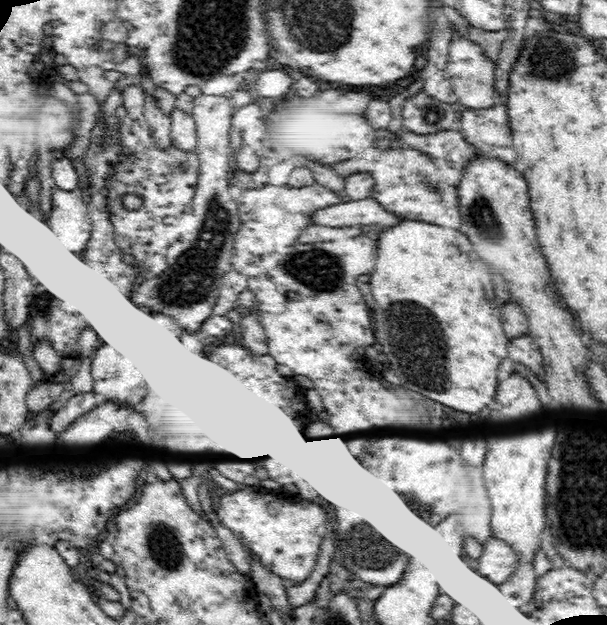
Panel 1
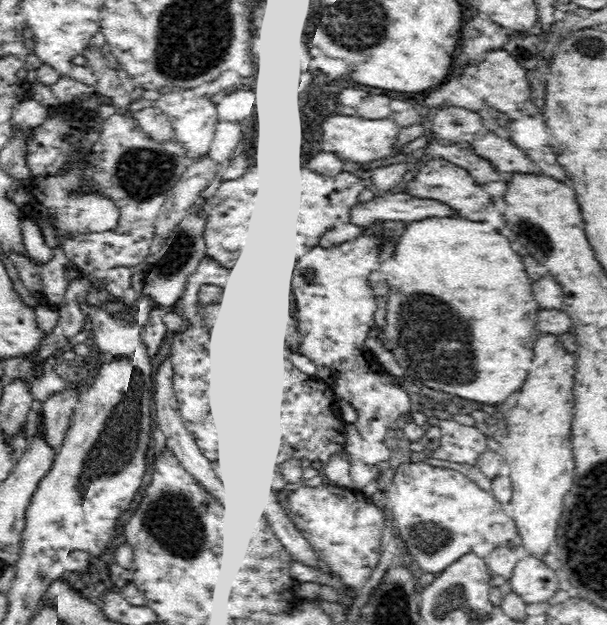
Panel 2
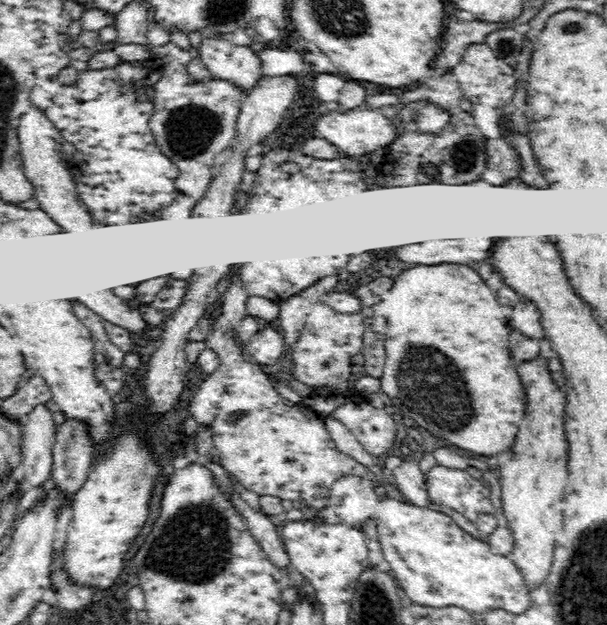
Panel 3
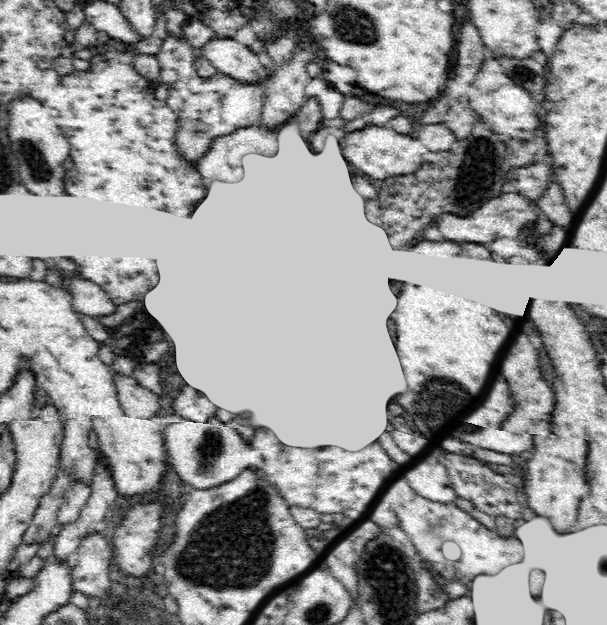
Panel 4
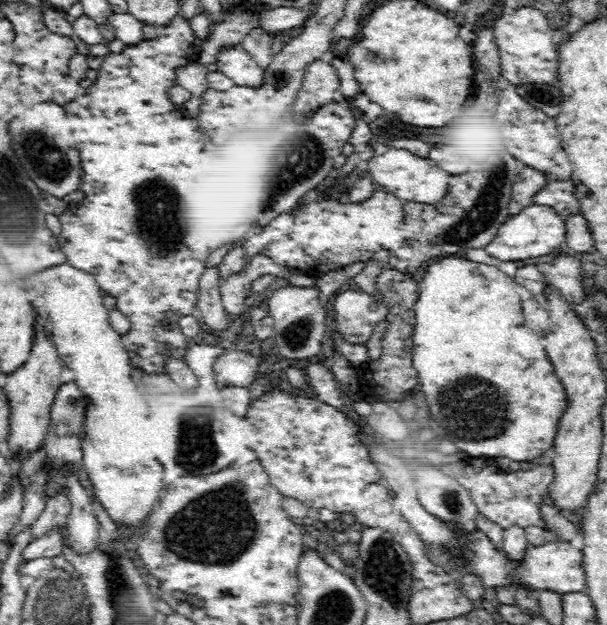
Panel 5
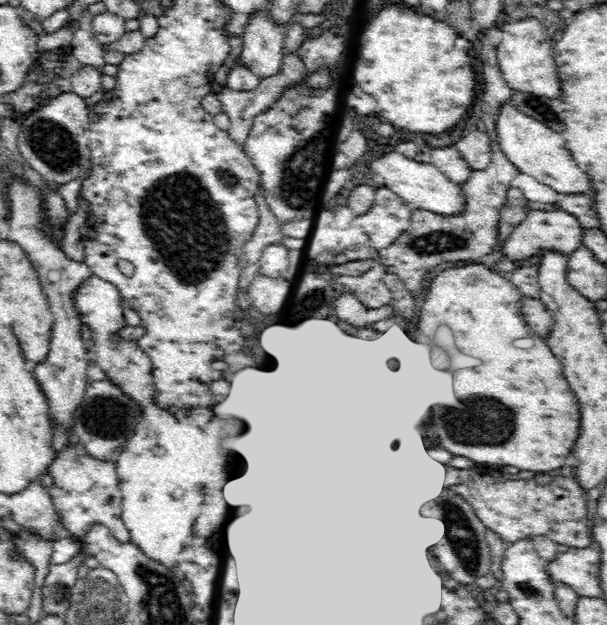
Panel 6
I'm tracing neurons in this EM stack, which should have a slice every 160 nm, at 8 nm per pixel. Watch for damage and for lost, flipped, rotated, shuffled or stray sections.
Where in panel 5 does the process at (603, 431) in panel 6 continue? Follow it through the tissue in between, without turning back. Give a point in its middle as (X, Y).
(577, 439)

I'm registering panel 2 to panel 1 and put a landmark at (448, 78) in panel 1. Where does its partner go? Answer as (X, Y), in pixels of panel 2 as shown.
(466, 76)

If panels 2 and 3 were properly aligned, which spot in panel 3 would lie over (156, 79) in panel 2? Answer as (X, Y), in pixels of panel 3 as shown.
(179, 41)

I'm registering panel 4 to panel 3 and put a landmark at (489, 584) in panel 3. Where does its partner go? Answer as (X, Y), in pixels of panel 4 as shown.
(494, 560)

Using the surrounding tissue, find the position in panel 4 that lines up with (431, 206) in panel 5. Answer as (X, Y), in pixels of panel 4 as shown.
(427, 195)

